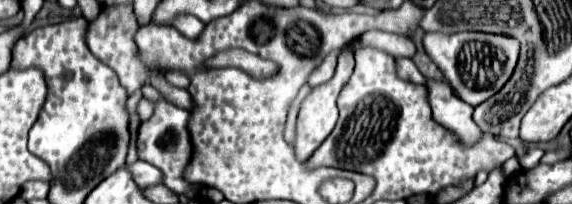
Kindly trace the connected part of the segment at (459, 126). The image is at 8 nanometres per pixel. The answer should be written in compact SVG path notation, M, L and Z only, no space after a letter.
M428 80L426 86L434 110L432 118L450 132L454 132L464 144L476 144L476 140L480 140L482 136L482 130L472 120L474 108L460 100L446 82Z

